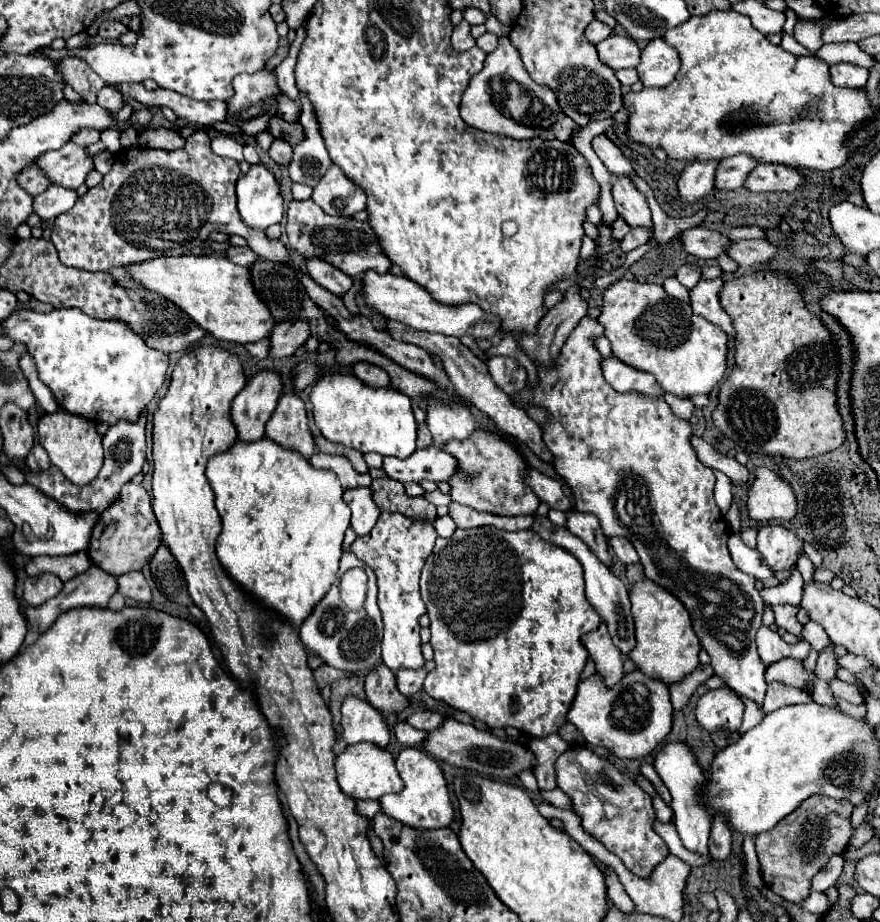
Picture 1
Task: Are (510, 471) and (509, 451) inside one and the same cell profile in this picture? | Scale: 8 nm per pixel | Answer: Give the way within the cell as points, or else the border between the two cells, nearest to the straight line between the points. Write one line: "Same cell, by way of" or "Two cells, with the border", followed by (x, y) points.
Same cell, by way of (505, 461)

